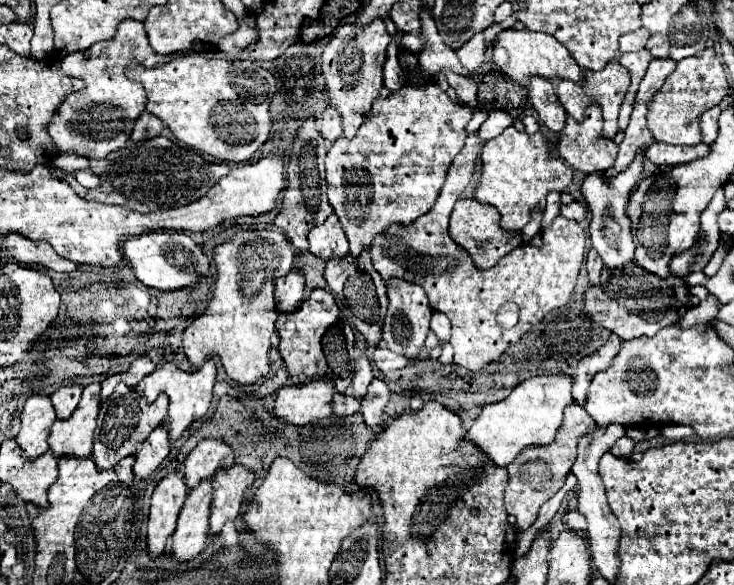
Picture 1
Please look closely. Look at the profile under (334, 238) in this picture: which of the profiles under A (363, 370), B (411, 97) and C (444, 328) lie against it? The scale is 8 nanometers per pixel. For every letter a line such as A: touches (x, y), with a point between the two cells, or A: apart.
A: apart
B: touches (343, 232)
C: apart

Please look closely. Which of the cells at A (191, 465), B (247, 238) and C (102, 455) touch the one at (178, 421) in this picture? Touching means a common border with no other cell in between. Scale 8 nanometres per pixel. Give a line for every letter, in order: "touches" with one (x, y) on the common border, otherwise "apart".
A: apart
B: touches (203, 363)
C: touches (155, 401)

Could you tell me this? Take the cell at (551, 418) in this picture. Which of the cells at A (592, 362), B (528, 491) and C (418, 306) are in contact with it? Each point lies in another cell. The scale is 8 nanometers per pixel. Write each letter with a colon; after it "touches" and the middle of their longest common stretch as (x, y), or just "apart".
A: touches (571, 390)
B: touches (547, 443)
C: apart

